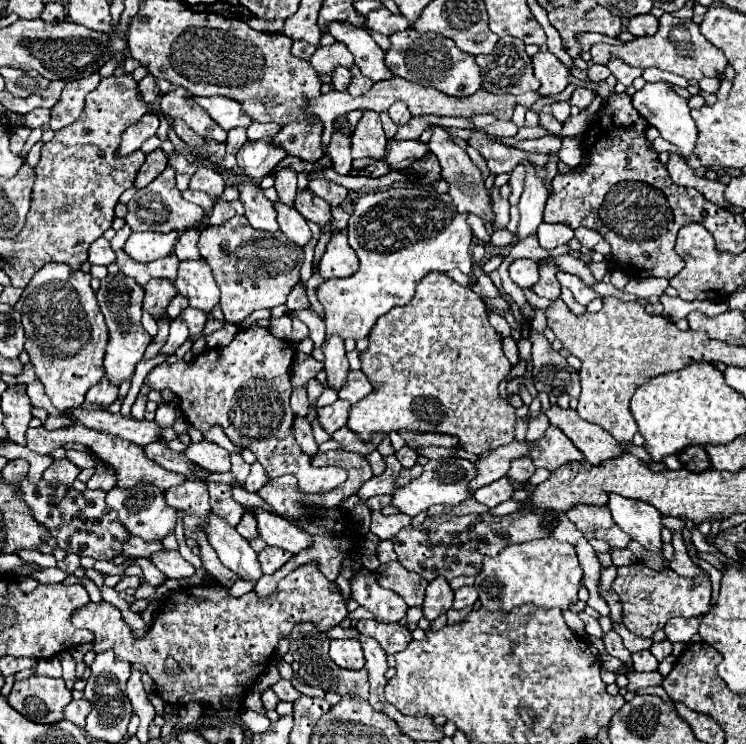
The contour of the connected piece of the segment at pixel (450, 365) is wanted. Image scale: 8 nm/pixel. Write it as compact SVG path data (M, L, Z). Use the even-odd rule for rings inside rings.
M430 272L426 274L418 286L416 286L416 294L414 298L406 304L406 306L396 306L392 308L390 312L386 312L384 316L380 316L380 320L376 322L376 328L372 328L372 336L368 338L368 350L364 354L360 354L360 360L362 360L362 372L368 376L370 384L374 386L372 394L368 394L362 402L356 402L352 404L352 410L350 410L350 418L348 418L348 428L364 442L370 442L376 434L384 434L388 436L390 432L398 432L398 430L412 430L412 432L440 432L440 434L450 434L450 436L456 436L460 440L460 448L466 450L466 452L472 452L472 454L484 454L492 448L498 448L498 446L504 446L504 444L510 444L514 440L514 420L516 420L516 414L514 414L514 408L500 398L498 394L498 384L510 374L512 370L512 364L508 362L508 358L504 356L502 352L502 336L490 326L488 322L488 310L486 310L486 304L484 300L472 292L470 288L464 288L460 286L458 282L454 282L452 278L448 278L444 272Z

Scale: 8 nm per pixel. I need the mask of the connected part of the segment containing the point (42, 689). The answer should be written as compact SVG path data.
M48 676L16 680L8 696L8 704L14 710L40 724L62 720L62 710L70 700L72 692L66 688L64 680Z

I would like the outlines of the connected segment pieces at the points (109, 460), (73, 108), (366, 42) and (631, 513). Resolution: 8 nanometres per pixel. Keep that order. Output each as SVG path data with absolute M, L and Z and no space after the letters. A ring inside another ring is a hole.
M44 426L40 428L28 428L26 432L28 436L28 446L34 450L34 452L40 452L40 454L50 454L52 450L68 444L68 442L82 442L84 446L92 448L92 452L106 464L110 464L116 472L116 488L132 488L136 484L154 484L158 486L162 492L166 492L168 488L172 486L178 486L186 480L184 474L176 474L176 472L170 472L170 470L164 470L162 466L154 464L152 460L148 460L142 452L140 446L128 442L128 440L118 440L114 436L104 436L102 432L96 432L96 430L90 430L90 428L84 428L84 426L70 426L70 428L60 428L60 430L52 430L52 432L46 432ZM42 446L42 448L40 448ZM50 446L50 448L48 448Z
M94 70L90 76L86 78L78 78L68 82L68 86L62 90L60 102L52 108L52 120L50 120L50 128L52 130L60 130L68 124L72 124L84 110L84 100L86 94L92 92L100 82L100 74L98 70Z
M332 22L328 26L328 32L338 42L348 46L348 50L354 54L360 72L366 78L380 82L394 76L394 72L386 66L386 52L374 42L366 28L356 28L348 22Z
M612 494L608 500L608 508L612 512L614 522L636 542L648 548L654 554L662 554L662 538L660 530L662 514L650 506L648 502L638 502L632 498L624 498L620 494Z

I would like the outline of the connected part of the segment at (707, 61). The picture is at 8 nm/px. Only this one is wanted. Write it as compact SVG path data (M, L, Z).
M664 14L660 20L658 32L654 36L640 36L636 40L630 40L620 46L610 44L594 44L590 48L594 64L608 64L610 58L620 58L622 62L636 66L636 68L660 68L666 72L674 72L684 76L686 80L702 80L702 78L718 78L724 74L728 60L720 48L716 48L702 32L698 30L698 24L692 20L682 20L672 14Z

